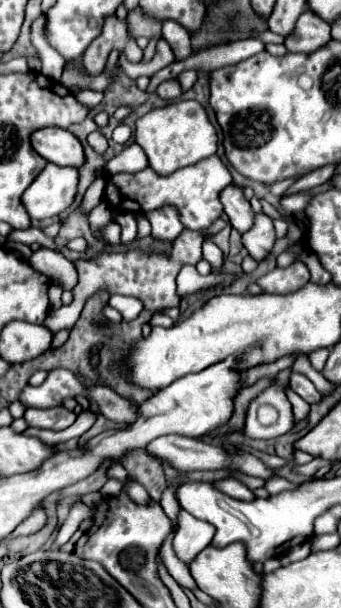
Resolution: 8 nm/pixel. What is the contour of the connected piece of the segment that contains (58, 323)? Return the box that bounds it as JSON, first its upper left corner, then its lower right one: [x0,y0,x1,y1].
[44,218,227,332]

